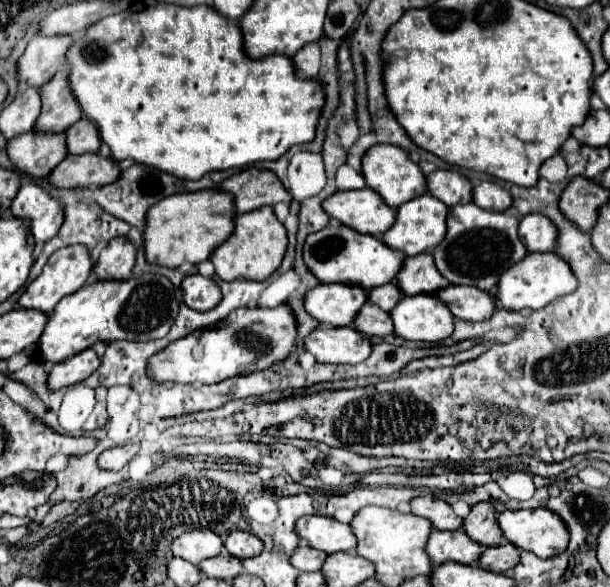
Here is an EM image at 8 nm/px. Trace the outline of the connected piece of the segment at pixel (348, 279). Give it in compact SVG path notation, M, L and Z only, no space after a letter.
M327 225L325 229L311 233L303 245L303 261L321 283L345 283L357 285L361 289L373 289L391 283L401 269L403 259L405 255L389 251L381 239L375 239L373 235L361 235L349 227L345 229L343 225Z

